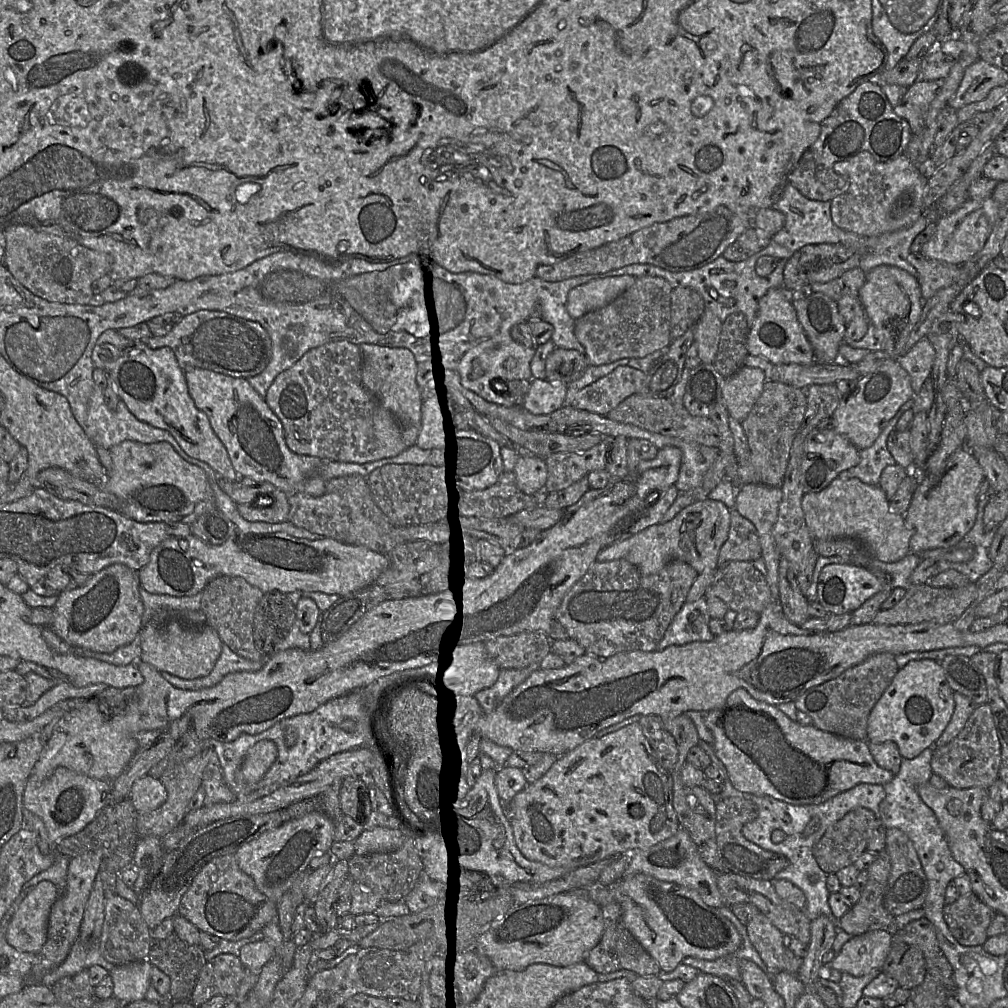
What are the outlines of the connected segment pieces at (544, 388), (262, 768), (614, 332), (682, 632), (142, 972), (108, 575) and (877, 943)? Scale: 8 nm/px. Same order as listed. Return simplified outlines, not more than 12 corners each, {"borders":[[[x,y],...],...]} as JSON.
{"borders":[[[531,380],[523,407],[549,415],[564,406],[568,386]],[[261,740],[241,766],[243,779],[258,782],[277,758],[276,744]],[[636,277],[576,320],[589,366],[670,346],[671,284]],[[710,597],[686,602],[656,650],[712,641]],[[148,959],[116,965],[109,975],[123,1003],[145,999]],[[109,565],[58,594],[49,627],[111,653],[142,628],[137,571]],[[893,934],[851,936],[825,966],[855,977],[881,970]]]}

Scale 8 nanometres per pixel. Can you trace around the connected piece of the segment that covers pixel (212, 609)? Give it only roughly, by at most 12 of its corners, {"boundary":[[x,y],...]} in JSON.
{"boundary":[[238,576],[202,590],[206,624],[239,656],[265,662],[253,638],[263,592]]}

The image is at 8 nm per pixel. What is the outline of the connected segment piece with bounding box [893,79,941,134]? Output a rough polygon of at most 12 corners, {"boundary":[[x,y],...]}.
{"boundary":[[918,79],[894,112],[919,134],[941,81]]}

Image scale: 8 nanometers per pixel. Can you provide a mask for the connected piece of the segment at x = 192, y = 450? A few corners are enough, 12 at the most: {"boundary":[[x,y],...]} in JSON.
{"boundary":[[117,330],[95,367],[137,419],[219,476],[239,477],[172,349]]}

